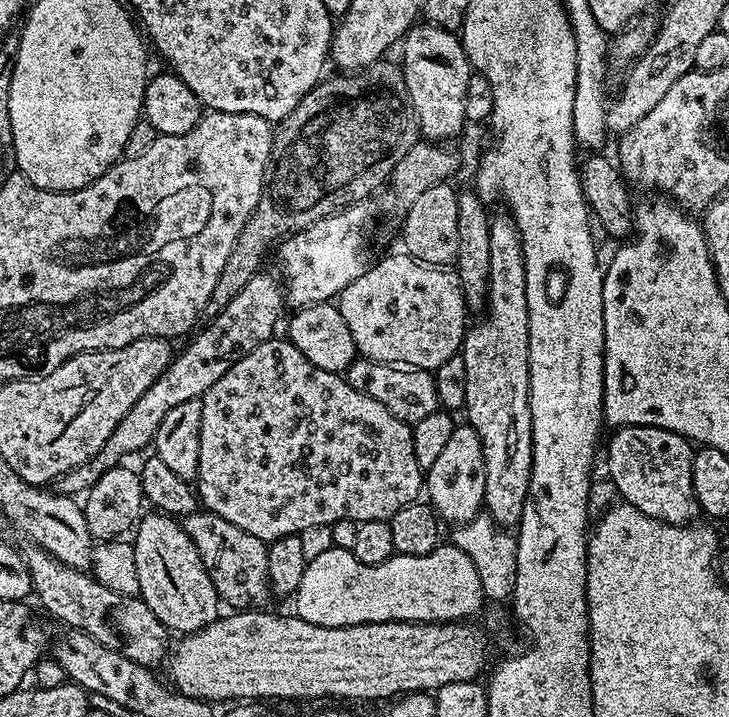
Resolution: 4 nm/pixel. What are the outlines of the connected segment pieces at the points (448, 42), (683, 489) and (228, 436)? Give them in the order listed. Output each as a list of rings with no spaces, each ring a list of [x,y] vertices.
[[[417,22],[408,30],[408,35],[403,37],[404,67],[407,99],[410,101],[414,119],[420,123],[420,135],[423,139],[433,142],[452,142],[456,135],[464,128],[464,111],[468,104],[464,99],[468,96],[468,83],[474,77],[474,69],[464,53],[461,37],[455,31],[439,28],[437,24]]]
[[[658,426],[616,428],[613,433],[612,441],[608,444],[608,472],[606,472],[606,476],[617,488],[617,497],[623,503],[642,510],[642,514],[655,520],[661,520],[667,524],[691,525],[695,521],[692,519],[701,515],[701,510],[692,485],[694,448],[688,437],[679,436],[670,430],[662,430]]]
[[[273,338],[254,346],[250,354],[246,354],[226,374],[210,386],[201,399],[201,445],[198,449],[198,470],[194,487],[198,500],[207,511],[218,514],[218,518],[226,518],[226,522],[234,522],[238,530],[246,530],[246,534],[254,534],[254,538],[271,542],[283,536],[294,536],[310,526],[333,525],[339,520],[387,520],[391,521],[398,510],[408,504],[415,504],[421,499],[422,489],[426,484],[425,473],[418,466],[418,458],[414,458],[414,438],[412,424],[398,418],[382,406],[374,398],[362,394],[354,386],[350,386],[341,373],[322,370],[298,350],[287,338]]]

